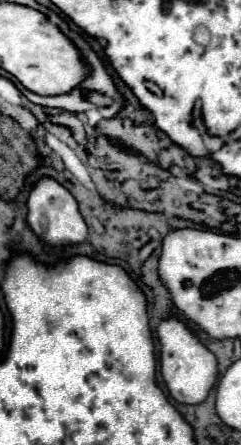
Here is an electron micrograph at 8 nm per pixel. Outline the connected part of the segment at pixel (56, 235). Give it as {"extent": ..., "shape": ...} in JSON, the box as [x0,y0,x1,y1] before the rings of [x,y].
{"extent":[27,177,87,247],"shape":[[[41,177],[27,197],[27,223],[45,243],[61,247],[65,243],[83,243],[87,239],[87,223],[79,211],[77,199],[53,177]]]}

